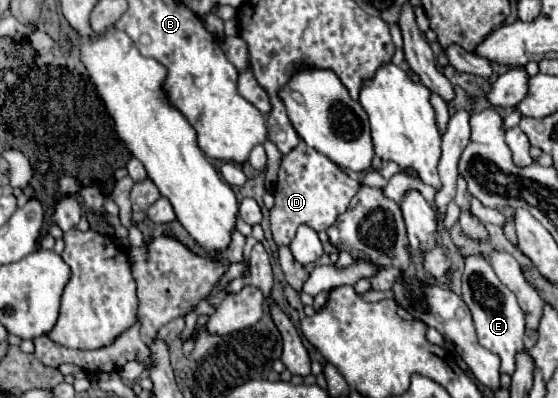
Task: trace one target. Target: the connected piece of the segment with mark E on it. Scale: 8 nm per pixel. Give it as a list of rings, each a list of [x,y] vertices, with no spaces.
[[[472,254],[464,258],[462,298],[472,312],[480,346],[484,346],[502,360],[500,374],[512,376],[516,370],[516,354],[524,350],[524,312],[520,310],[514,292],[510,292],[498,280],[492,266],[486,260],[482,260],[482,256]]]

